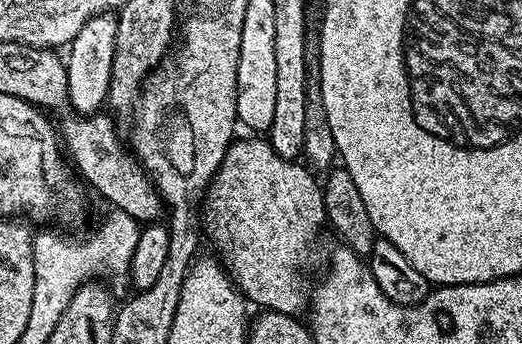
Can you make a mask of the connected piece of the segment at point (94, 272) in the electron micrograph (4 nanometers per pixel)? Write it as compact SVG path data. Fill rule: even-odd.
M111 207L107 212L108 214L96 230L88 236L62 236L54 232L40 233L40 231L33 235L31 255L34 259L34 272L37 276L60 274L64 270L64 295L57 300L56 306L52 306L48 310L46 322L49 327L58 324L62 313L69 306L69 301L85 282L97 278L112 278L110 289L113 297L122 298L129 293L129 291L127 292L130 290L129 265L132 262L134 250L138 246L138 236L142 226L121 209Z

